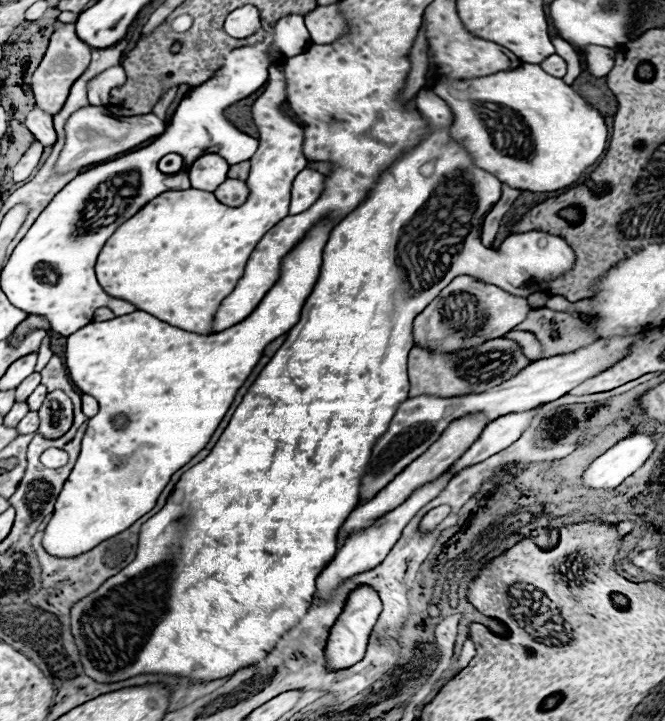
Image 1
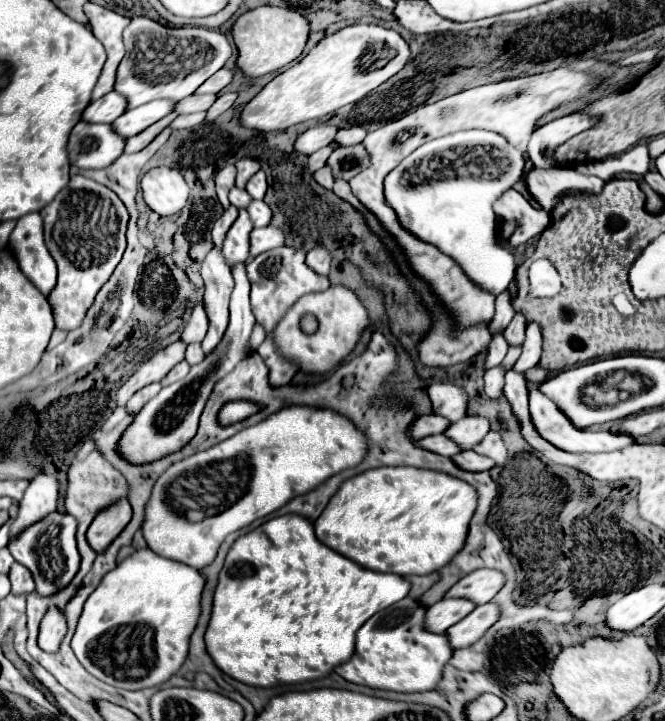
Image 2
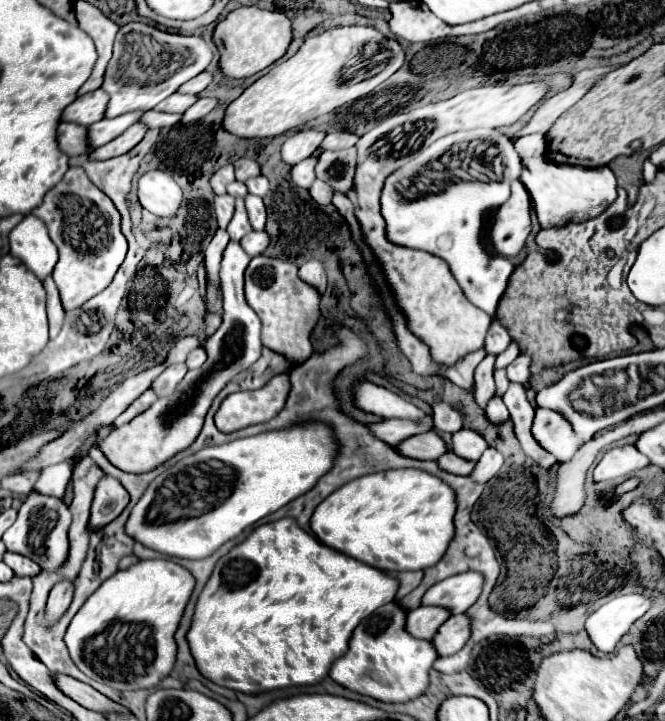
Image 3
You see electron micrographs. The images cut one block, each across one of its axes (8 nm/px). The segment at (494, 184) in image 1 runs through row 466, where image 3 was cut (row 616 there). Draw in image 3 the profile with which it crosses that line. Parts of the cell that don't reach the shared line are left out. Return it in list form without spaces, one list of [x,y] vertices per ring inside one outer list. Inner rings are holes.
[[[294,520],[262,524],[226,556],[222,556],[198,596],[186,640],[196,668],[210,682],[242,694],[260,694],[324,680],[330,664],[348,648],[358,622],[396,598],[398,580],[382,570],[332,550],[304,532]]]

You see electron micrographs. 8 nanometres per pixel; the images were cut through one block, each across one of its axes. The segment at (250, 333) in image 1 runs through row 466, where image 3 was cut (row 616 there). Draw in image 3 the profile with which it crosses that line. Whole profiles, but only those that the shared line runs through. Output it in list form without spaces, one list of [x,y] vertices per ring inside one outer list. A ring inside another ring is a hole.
[[[140,560],[104,580],[72,618],[64,644],[78,670],[116,690],[158,686],[176,662],[174,632],[192,594],[194,578],[170,560]]]

